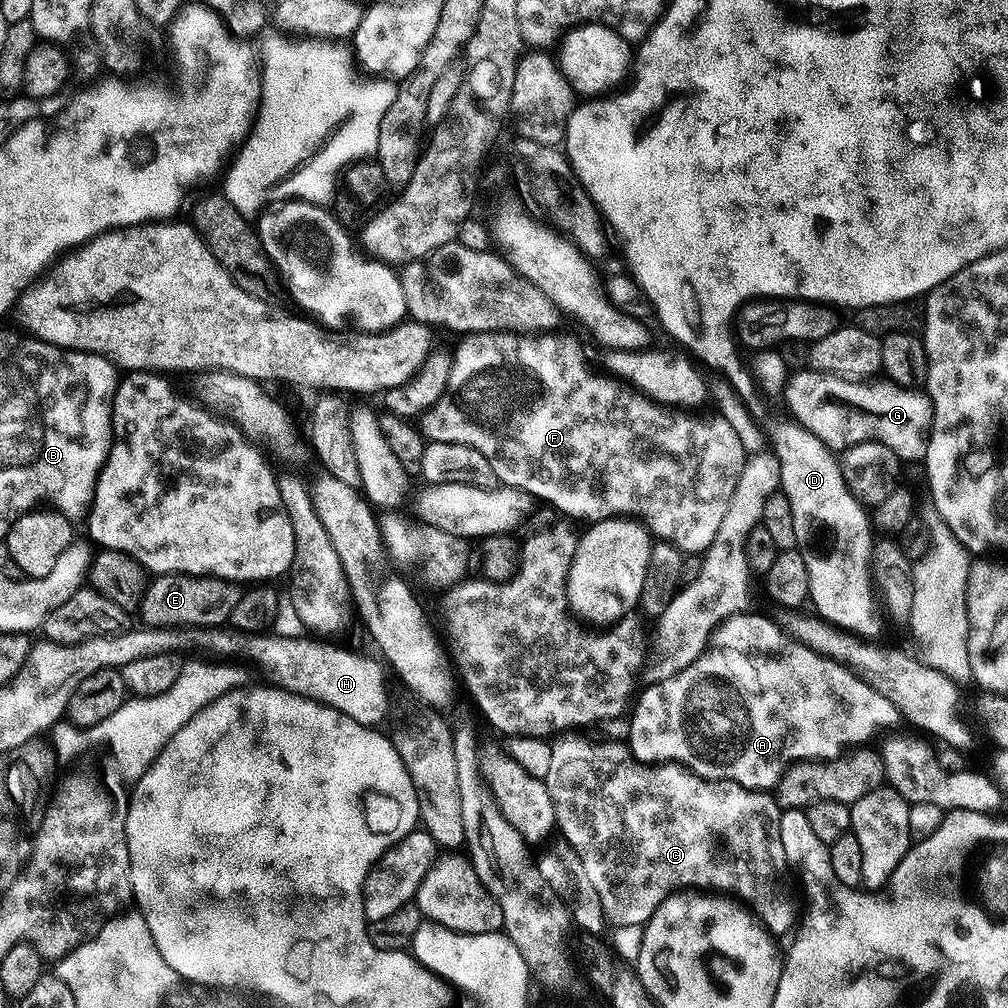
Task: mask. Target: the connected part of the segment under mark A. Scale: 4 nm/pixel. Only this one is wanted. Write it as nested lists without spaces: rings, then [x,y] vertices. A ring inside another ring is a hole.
[[[751,611],[737,612],[721,620],[712,631],[712,636],[708,639],[707,647],[697,655],[696,659],[689,660],[683,666],[681,672],[676,672],[673,676],[668,676],[665,680],[660,680],[657,684],[652,684],[640,696],[640,701],[631,709],[632,721],[628,724],[628,737],[626,743],[632,750],[636,759],[644,764],[656,764],[659,762],[675,762],[684,765],[691,772],[698,773],[699,776],[707,780],[733,780],[747,788],[758,788],[761,790],[775,789],[777,781],[789,764],[797,760],[809,759],[832,759],[841,755],[849,746],[864,746],[875,734],[876,728],[884,728],[887,724],[892,724],[898,720],[896,708],[882,698],[864,680],[860,679],[850,668],[831,660],[828,656],[818,654],[810,650],[802,642],[798,642],[784,631],[783,627],[775,619],[767,620],[764,616],[752,616]]]

